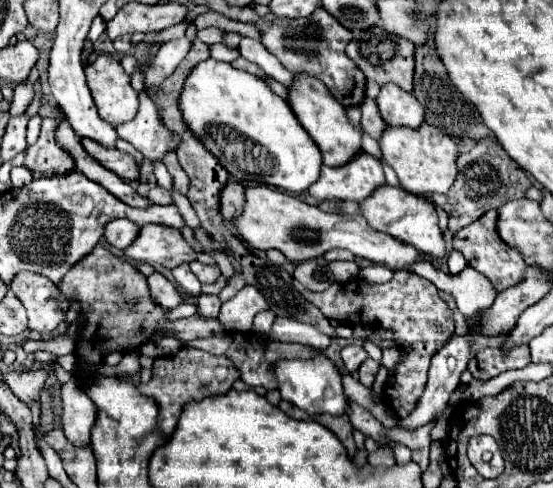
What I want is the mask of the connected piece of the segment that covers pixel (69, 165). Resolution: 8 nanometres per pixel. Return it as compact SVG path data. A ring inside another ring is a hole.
M43 118L41 134L39 140L27 148L25 154L25 164L27 170L31 172L41 172L41 174L67 174L75 170L75 162L59 144L55 142L55 120L53 118Z

